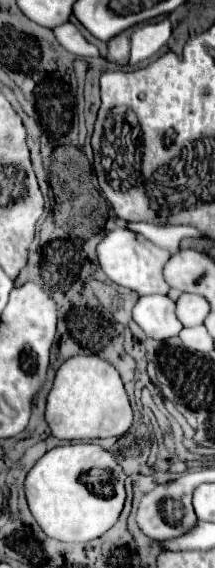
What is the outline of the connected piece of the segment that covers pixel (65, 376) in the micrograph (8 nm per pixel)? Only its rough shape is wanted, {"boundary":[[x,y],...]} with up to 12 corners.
{"boundary":[[97,355],[65,361],[47,397],[57,439],[119,437],[133,409]]}

